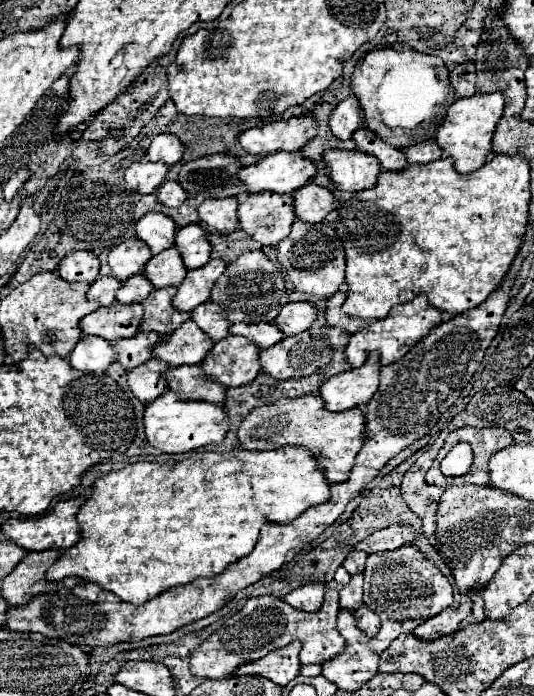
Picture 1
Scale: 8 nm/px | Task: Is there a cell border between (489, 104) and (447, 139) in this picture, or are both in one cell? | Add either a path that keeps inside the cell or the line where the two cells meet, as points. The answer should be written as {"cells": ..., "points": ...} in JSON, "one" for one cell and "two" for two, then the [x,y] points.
{"cells":"one","points":[[483,113],[448,140]]}

